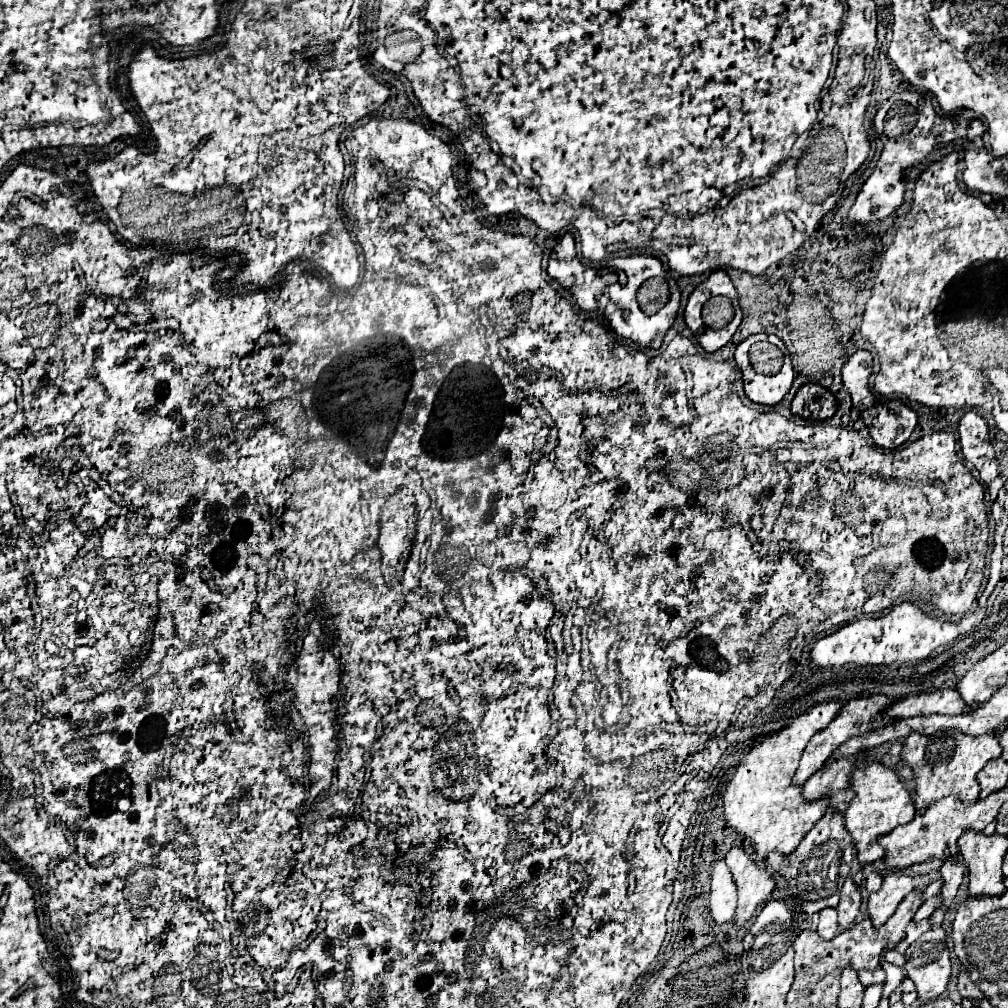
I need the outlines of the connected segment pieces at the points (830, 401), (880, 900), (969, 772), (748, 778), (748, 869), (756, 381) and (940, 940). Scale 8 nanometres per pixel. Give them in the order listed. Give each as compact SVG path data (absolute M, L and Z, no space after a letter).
M804 384L792 400L792 412L806 420L832 418L836 414L836 408L838 408L838 402L834 394L816 384Z
M892 872L884 876L884 884L878 892L868 894L868 918L872 920L874 928L880 928L886 924L886 920L896 912L898 904L908 896L914 888L912 876L904 872Z
M990 730L980 736L968 736L962 732L938 732L936 736L912 734L906 738L902 748L902 760L908 760L916 778L916 808L930 806L944 796L956 796L966 804L978 800L976 774L986 766L986 762L1000 758L1002 746L998 742L998 730Z
M836 698L818 702L810 706L802 716L790 720L780 732L766 736L756 748L752 748L742 764L736 768L732 780L724 790L724 816L726 822L752 842L752 848L758 856L766 856L772 850L782 854L794 852L806 832L814 828L814 824L824 816L828 808L828 798L824 800L806 800L802 796L802 786L792 782L792 776L798 768L802 750L810 742L810 738L824 730L834 716L842 710L842 702Z
M734 846L726 854L726 864L732 868L736 886L738 886L738 908L734 922L744 924L752 918L756 906L768 900L776 882L766 866L758 864L742 846Z
M754 334L754 336L746 338L736 348L736 362L738 362L738 366L742 368L742 374L744 374L744 392L746 392L746 396L756 404L774 406L788 394L788 390L792 386L792 380L794 380L792 362L790 362L790 358L786 358L784 368L776 376L770 376L770 378L764 378L764 376L752 372L752 366L748 364L748 348L754 342L760 342L760 340L780 342L774 334Z
M944 928L924 932L906 950L906 972L918 988L918 1000L930 1002L938 998L950 982L950 952Z

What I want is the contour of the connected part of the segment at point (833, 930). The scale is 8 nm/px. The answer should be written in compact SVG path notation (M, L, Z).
M824 908L820 910L820 922L818 922L818 934L824 940L832 940L838 934L838 920L836 920L836 908Z

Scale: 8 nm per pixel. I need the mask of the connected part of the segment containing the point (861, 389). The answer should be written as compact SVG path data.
M858 350L854 356L848 358L846 366L842 368L844 386L850 391L853 403L871 406L876 403L870 392L868 379L872 374L872 354L866 350Z

